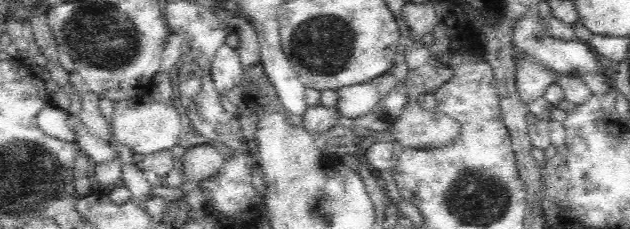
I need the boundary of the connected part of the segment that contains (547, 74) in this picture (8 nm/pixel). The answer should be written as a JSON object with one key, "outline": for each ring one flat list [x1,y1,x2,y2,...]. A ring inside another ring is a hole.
{"outline":[[521,53,516,63,516,86,520,98,528,105,543,96,548,86,557,82,560,73,538,61,532,53]]}

